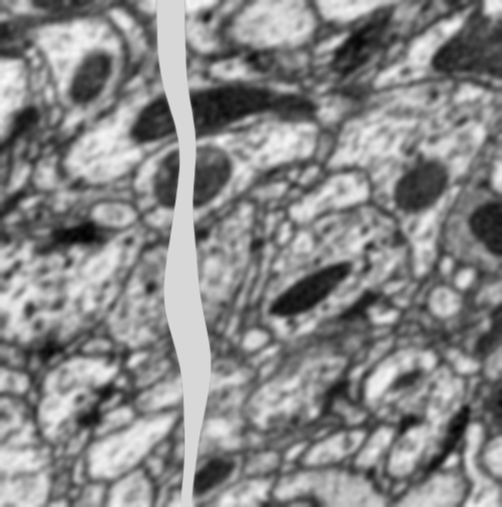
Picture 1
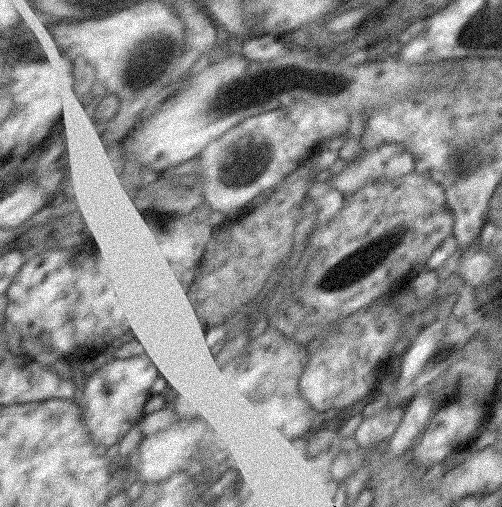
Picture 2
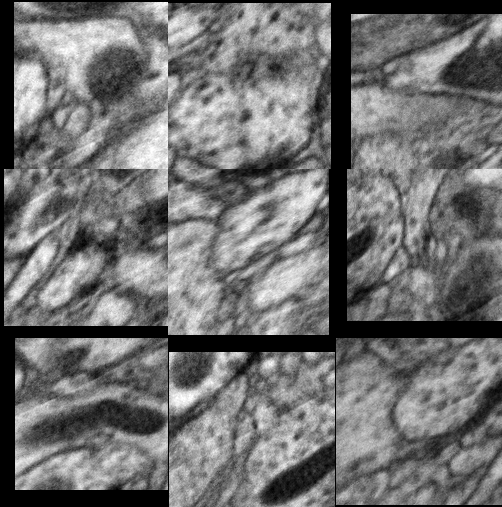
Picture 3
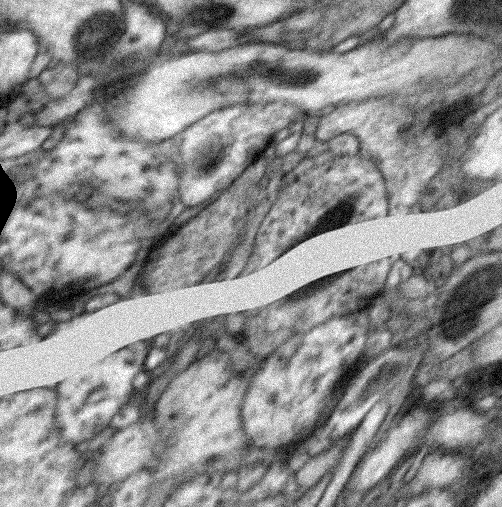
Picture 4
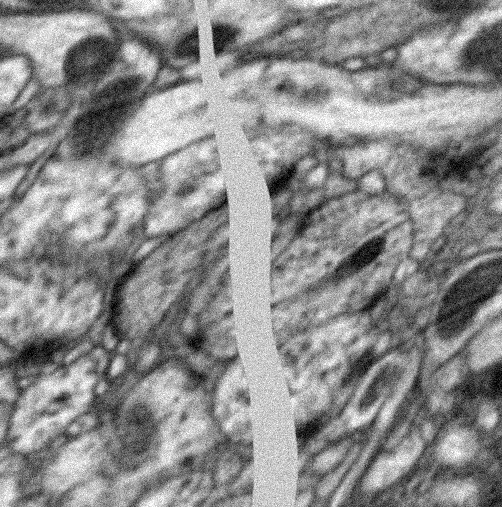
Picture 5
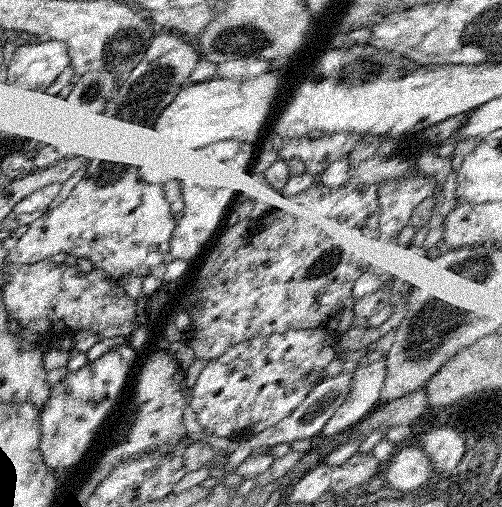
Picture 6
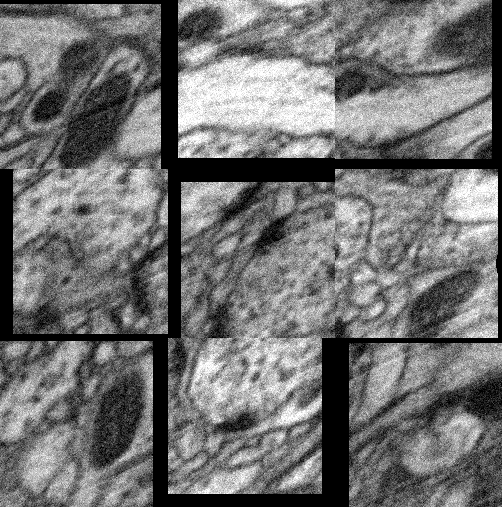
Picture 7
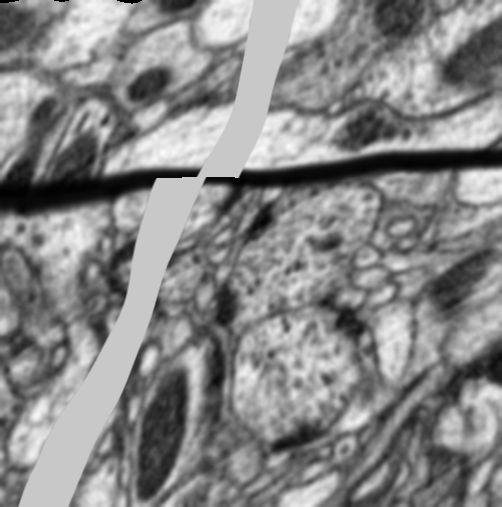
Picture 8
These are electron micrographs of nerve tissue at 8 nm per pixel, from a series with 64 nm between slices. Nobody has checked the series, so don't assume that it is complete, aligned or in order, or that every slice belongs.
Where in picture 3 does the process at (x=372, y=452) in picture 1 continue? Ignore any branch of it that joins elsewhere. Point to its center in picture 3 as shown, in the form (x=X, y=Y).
(x=37, y=264)

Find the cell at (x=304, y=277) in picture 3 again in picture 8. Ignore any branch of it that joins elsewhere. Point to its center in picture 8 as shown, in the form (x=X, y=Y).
(x=94, y=500)

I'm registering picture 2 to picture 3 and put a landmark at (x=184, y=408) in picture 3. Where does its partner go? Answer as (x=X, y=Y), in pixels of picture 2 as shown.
(x=236, y=207)

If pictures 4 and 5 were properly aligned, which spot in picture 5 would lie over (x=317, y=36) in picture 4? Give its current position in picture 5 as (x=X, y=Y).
(x=321, y=48)

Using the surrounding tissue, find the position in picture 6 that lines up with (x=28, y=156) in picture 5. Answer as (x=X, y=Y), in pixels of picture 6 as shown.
(x=60, y=177)

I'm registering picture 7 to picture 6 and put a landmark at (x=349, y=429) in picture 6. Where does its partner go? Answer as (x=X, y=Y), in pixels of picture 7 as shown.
(x=372, y=425)

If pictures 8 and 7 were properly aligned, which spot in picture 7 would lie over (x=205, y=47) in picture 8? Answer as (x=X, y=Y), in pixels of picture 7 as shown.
(x=252, y=2)

